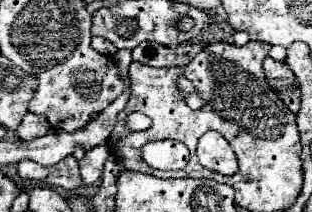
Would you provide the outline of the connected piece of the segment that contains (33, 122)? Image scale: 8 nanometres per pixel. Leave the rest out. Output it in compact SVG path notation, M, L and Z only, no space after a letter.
M28 112L20 122L16 135L21 140L33 140L33 138L39 138L39 136L47 134L49 126L51 124L43 116L37 116L33 112Z

